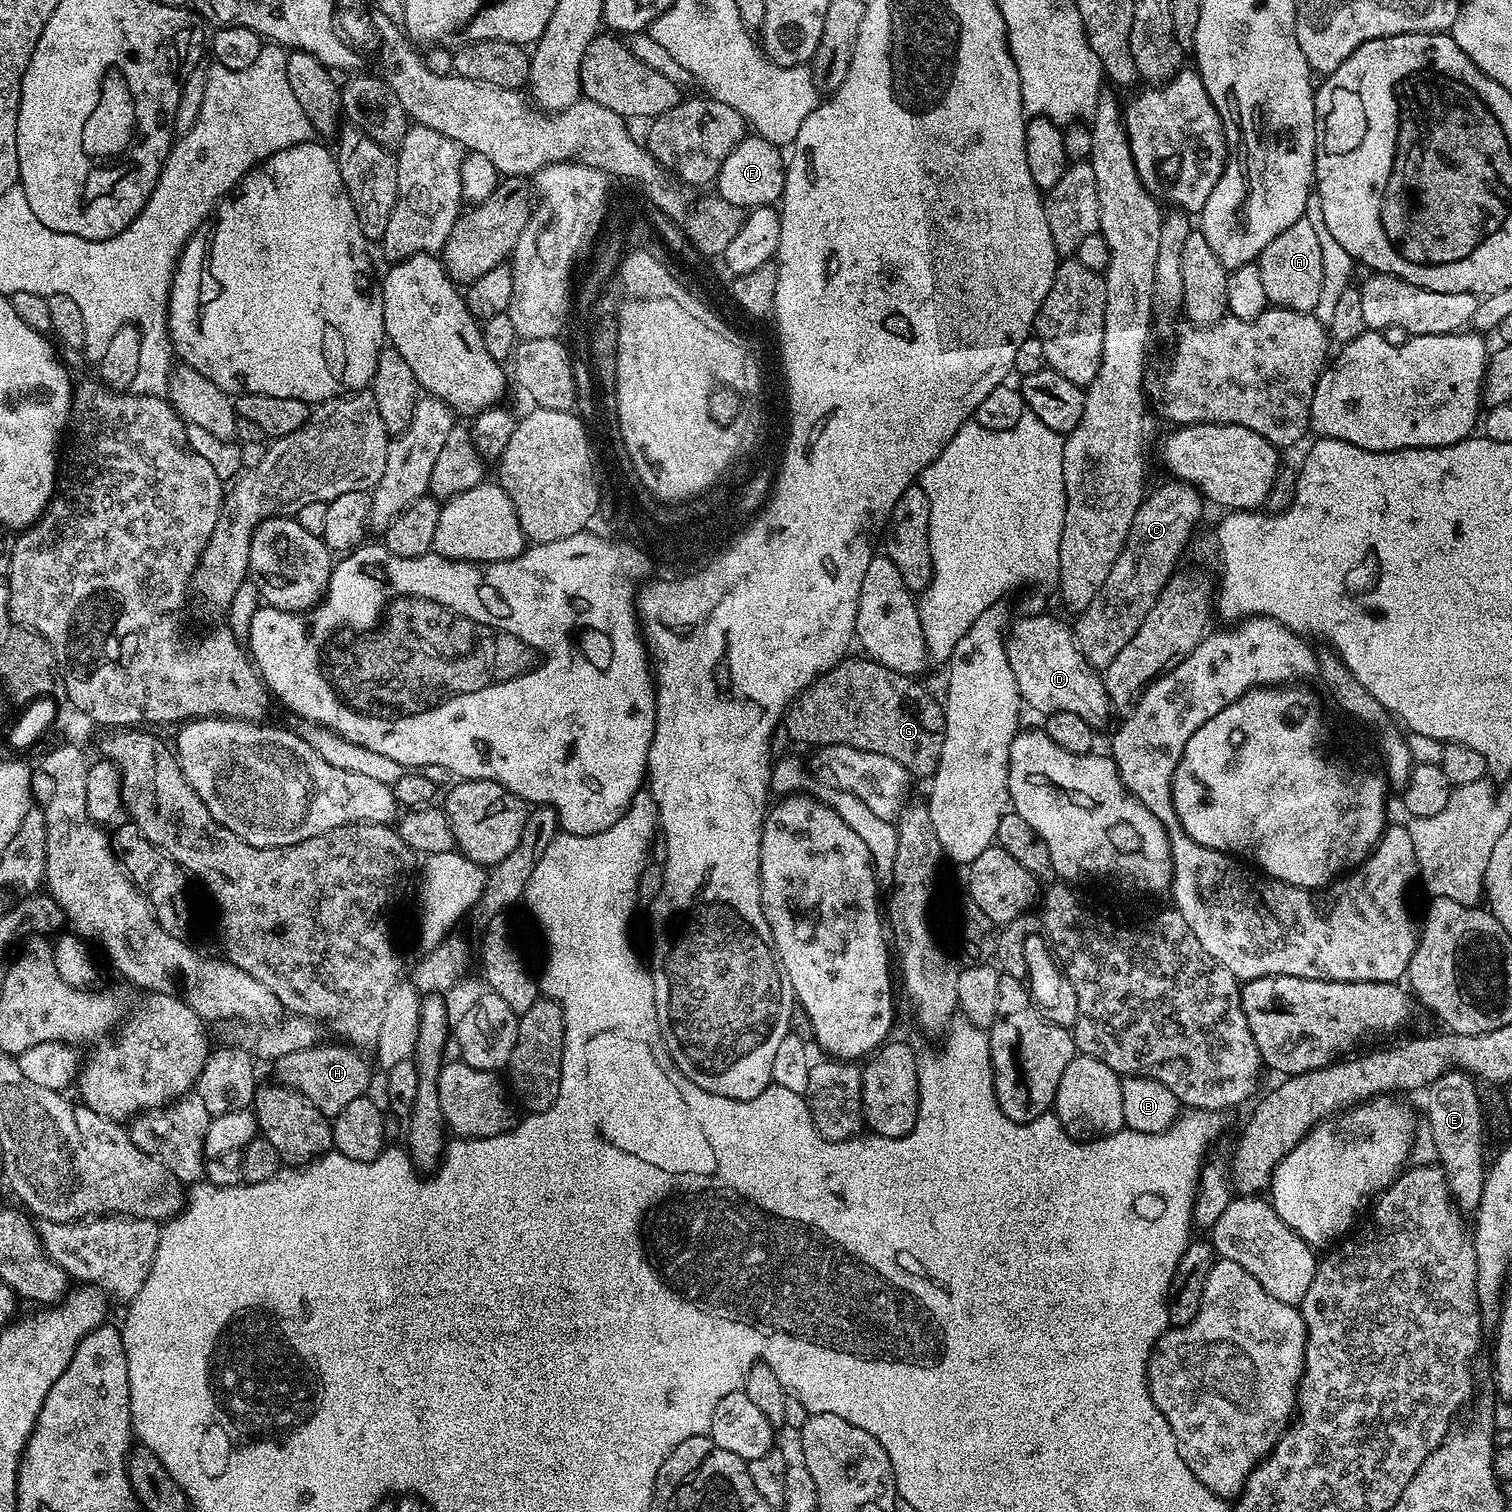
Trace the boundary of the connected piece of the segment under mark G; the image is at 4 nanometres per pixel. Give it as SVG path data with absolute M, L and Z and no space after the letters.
M845 658L835 664L829 672L823 672L818 679L805 688L784 713L783 731L788 731L792 740L800 744L815 746L845 744L862 751L873 751L894 758L913 777L931 778L939 764L944 738L944 705L935 700L919 683L919 679L890 670L876 660Z

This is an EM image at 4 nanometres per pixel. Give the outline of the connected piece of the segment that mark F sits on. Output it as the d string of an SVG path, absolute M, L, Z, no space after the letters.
M745 135L744 140L730 150L726 162L722 162L722 170L714 181L715 191L726 202L734 202L734 206L745 210L775 205L784 195L786 156L780 152L783 151L766 138Z

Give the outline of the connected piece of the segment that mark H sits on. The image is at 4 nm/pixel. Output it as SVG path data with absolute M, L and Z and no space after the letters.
M321 1042L306 1050L294 1050L294 1054L282 1054L282 1058L274 1062L275 1079L289 1088L304 1092L306 1098L310 1098L310 1102L314 1102L314 1106L318 1106L318 1110L329 1118L346 1110L354 1098L365 1095L372 1080L372 1072L364 1061L365 1053L343 1042L335 1043Z

